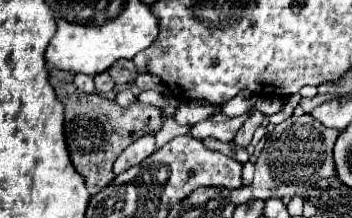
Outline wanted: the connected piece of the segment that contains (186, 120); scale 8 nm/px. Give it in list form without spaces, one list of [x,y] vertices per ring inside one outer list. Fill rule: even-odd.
[[[186,101],[178,107],[178,113],[174,115],[174,119],[180,123],[180,125],[192,125],[192,123],[198,123],[202,119],[208,119],[208,115],[212,115],[214,109],[220,109],[222,105],[208,105],[204,101]]]

